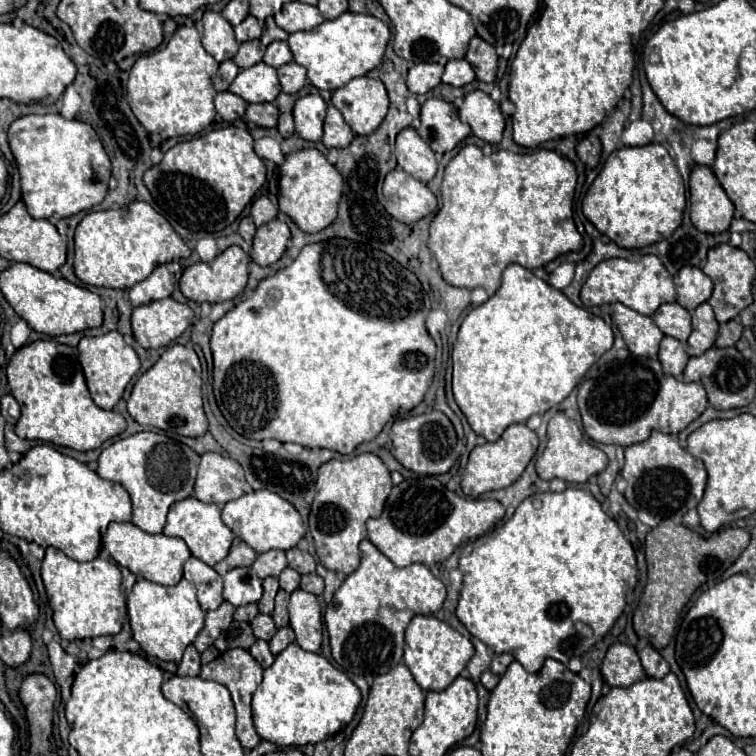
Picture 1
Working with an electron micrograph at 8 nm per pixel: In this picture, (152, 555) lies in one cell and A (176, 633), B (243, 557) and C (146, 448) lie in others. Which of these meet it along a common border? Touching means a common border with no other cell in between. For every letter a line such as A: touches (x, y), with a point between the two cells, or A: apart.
A: touches (157, 582)
B: apart
C: touches (144, 530)

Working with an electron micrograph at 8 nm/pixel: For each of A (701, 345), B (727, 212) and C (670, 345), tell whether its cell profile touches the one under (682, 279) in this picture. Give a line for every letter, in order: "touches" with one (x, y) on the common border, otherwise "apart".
A: touches (697, 306)
B: apart
C: apart

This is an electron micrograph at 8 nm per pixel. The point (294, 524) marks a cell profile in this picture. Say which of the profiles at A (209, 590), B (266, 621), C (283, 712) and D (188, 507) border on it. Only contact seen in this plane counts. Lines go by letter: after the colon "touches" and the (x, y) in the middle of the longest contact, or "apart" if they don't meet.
A: apart
B: apart
C: apart
D: touches (225, 524)

